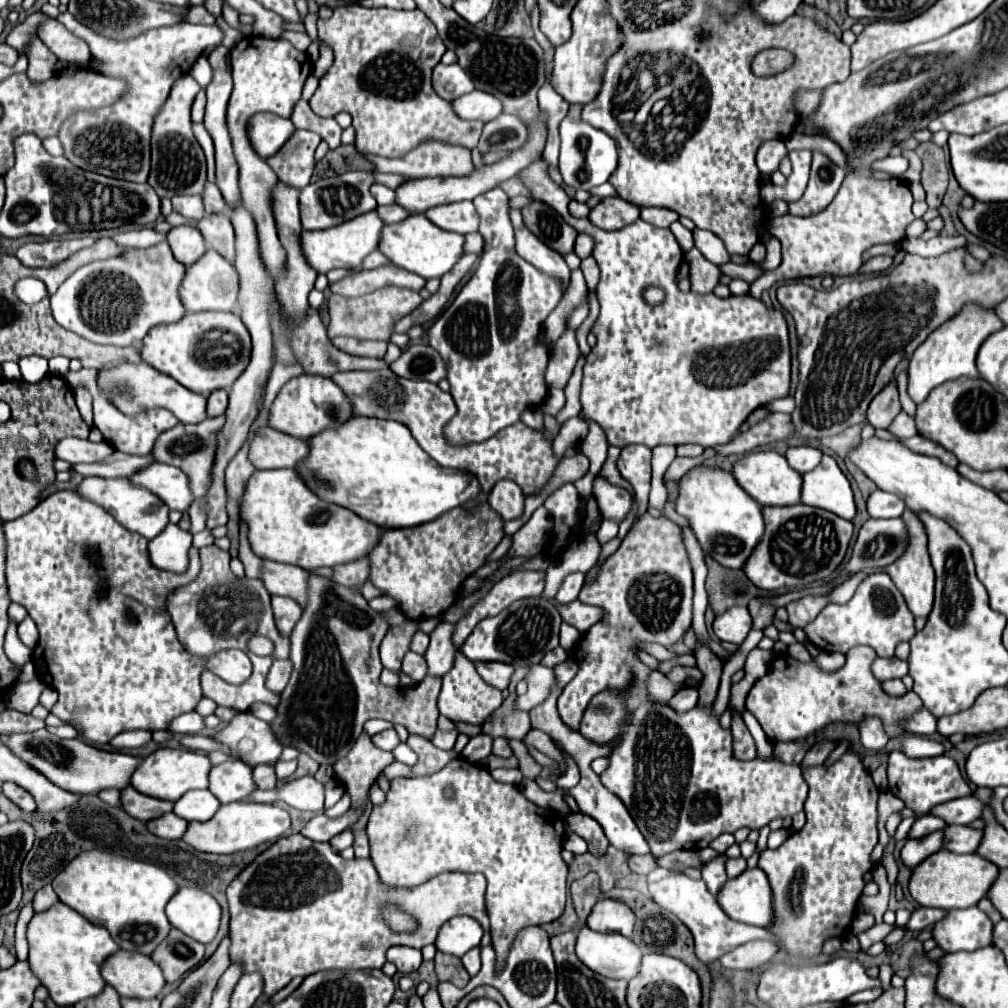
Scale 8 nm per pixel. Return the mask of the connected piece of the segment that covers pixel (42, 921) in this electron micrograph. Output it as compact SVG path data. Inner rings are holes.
M57 902L53 910L31 918L27 926L27 940L31 970L37 978L41 978L41 984L49 990L49 996L57 1006L73 1006L85 998L99 996L105 988L101 964L119 950L109 930L91 924L63 902Z

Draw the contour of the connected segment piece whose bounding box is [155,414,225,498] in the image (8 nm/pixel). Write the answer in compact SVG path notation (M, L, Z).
M225 414L215 416L215 418L205 418L203 422L191 424L191 426L189 424L177 424L157 438L157 444L155 444L157 462L171 464L171 466L185 470L185 474L189 474L195 498L205 496L211 488L213 464L215 464L215 454L217 454L217 434L223 428L223 424L225 424Z

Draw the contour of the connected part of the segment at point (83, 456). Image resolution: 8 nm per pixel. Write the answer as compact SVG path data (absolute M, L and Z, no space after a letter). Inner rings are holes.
M65 438L57 444L57 458L67 460L71 464L93 464L103 462L115 450L107 442L91 442L81 438Z

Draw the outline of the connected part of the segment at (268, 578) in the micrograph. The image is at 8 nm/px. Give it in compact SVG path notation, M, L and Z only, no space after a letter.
M263 560L261 582L269 594L291 596L299 604L305 602L305 578L309 572L291 564L279 564L273 560Z

